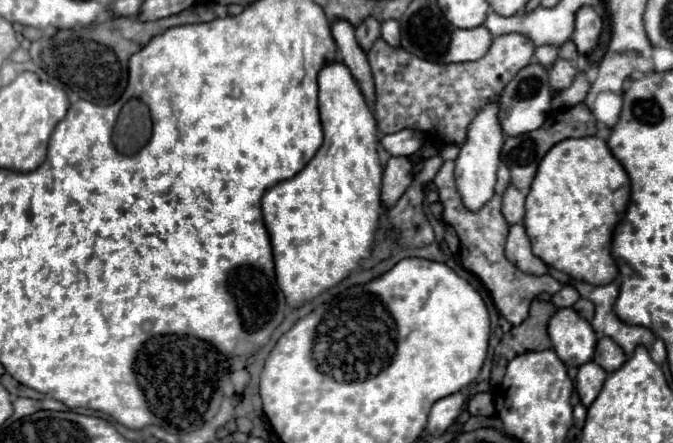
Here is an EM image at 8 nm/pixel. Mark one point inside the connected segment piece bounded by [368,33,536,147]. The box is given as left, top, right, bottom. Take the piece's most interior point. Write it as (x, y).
(410, 92)

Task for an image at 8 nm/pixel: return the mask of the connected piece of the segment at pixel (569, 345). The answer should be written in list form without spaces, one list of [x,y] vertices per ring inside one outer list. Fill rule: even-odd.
[[[572,307],[556,311],[548,323],[548,335],[556,355],[560,355],[566,365],[580,367],[592,361],[598,341],[596,333],[592,325]]]

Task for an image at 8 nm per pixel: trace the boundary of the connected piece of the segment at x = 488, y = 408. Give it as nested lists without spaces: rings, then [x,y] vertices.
[[[478,393],[468,401],[470,415],[494,415],[494,401],[490,393]]]

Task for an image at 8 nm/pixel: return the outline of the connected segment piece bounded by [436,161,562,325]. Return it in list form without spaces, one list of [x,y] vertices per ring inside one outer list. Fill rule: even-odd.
[[[444,161],[442,169],[436,175],[436,187],[440,193],[440,201],[444,205],[444,219],[446,219],[446,223],[450,223],[456,229],[456,233],[460,237],[460,261],[462,261],[464,269],[478,275],[482,279],[482,283],[488,287],[488,291],[492,293],[492,299],[494,299],[498,311],[512,325],[520,325],[528,317],[528,309],[530,309],[530,303],[534,301],[534,297],[538,293],[554,295],[562,289],[562,283],[550,275],[524,273],[524,271],[516,269],[516,265],[508,263],[508,259],[504,257],[504,239],[508,235],[510,225],[506,223],[506,219],[500,211],[500,205],[502,205],[502,193],[506,191],[508,183],[510,183],[510,171],[502,163],[498,169],[498,183],[496,183],[494,197],[482,209],[470,211],[464,207],[464,203],[458,195],[458,189],[456,189],[454,161]]]

